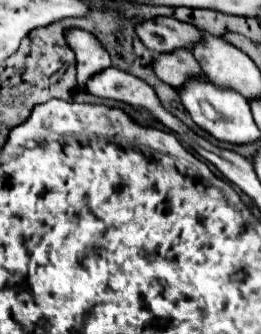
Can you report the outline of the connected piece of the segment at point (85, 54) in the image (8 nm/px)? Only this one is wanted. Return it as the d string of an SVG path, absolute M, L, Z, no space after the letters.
M69 28L69 32L65 32L65 40L69 40L69 48L73 48L73 54L77 58L79 88L85 90L89 76L111 66L109 52L101 48L101 42L91 32L85 32L81 28Z

